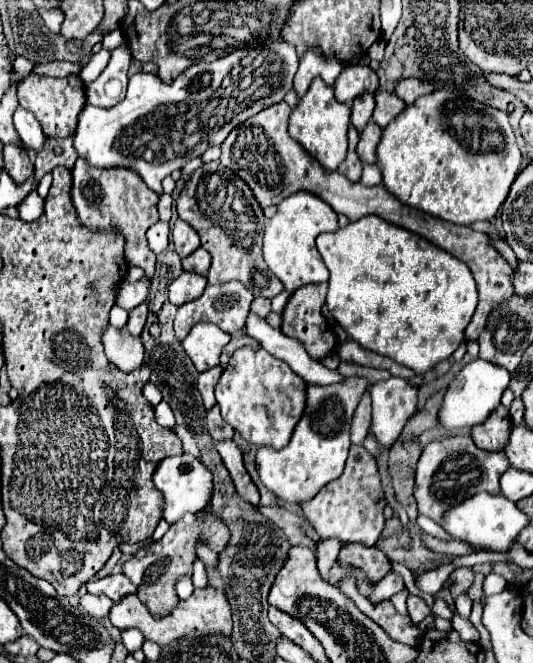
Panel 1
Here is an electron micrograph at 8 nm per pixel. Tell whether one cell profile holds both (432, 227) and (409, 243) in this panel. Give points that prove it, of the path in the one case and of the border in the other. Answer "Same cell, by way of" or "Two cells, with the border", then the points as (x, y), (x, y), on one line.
Two cells, with the border (400, 226), (410, 230), (410, 232), (419, 234), (422, 238), (426, 238), (426, 240), (435, 244), (438, 248)

